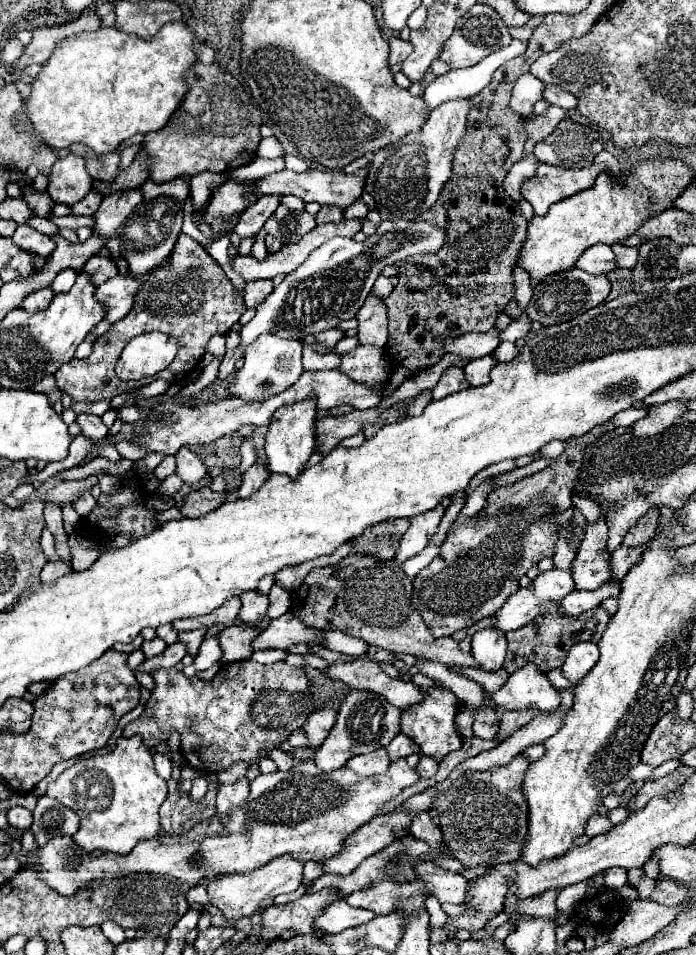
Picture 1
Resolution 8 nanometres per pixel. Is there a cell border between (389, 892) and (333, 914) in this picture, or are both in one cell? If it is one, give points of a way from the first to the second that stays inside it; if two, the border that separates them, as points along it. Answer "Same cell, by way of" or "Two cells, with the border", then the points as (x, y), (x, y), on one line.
Two cells, with the border (345, 898), (346, 903), (348, 903), (348, 905), (351, 905), (355, 908), (362, 908), (374, 911), (374, 913), (376, 913), (377, 916)

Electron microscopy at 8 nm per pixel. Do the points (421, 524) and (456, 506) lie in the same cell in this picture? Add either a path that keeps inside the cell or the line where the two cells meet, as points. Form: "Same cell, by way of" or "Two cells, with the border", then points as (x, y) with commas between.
Two cells, with the border (427, 545), (428, 541), (437, 533), (437, 528), (440, 526), (441, 520), (444, 517), (447, 508), (452, 503), (451, 498)

